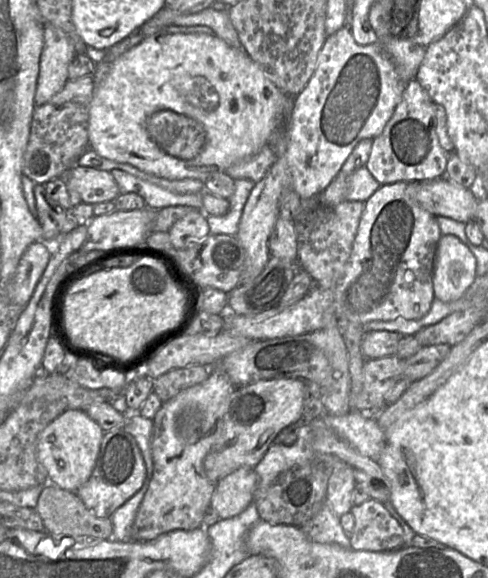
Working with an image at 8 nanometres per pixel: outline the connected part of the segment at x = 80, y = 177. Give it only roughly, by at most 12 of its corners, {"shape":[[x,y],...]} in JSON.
{"shape":[[74,165],[67,189],[94,205],[120,195],[109,171]]}

